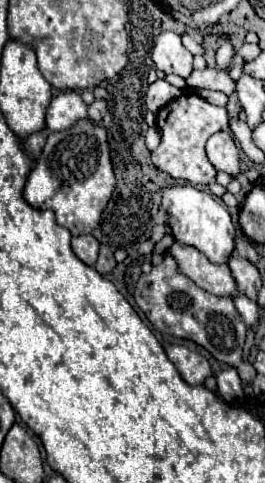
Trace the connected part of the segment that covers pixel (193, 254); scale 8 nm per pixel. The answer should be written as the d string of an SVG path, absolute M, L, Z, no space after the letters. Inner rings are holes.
M173 241L173 245L167 249L167 255L171 255L177 261L179 273L189 277L201 289L205 289L213 295L219 295L219 297L231 297L231 295L239 293L229 267L211 265L199 249Z

